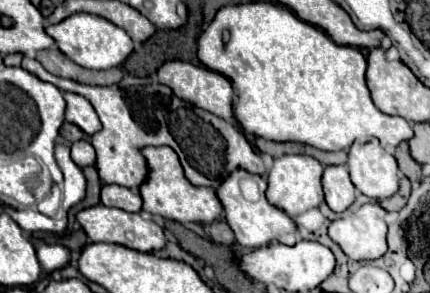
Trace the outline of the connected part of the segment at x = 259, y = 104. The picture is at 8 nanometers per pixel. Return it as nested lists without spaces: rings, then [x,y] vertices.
[[[254,1],[254,3],[242,3],[242,5],[226,5],[222,9],[216,11],[212,23],[200,33],[198,37],[198,59],[204,67],[228,77],[234,87],[236,87],[236,105],[234,105],[234,115],[238,119],[238,123],[242,125],[242,129],[246,133],[254,133],[262,139],[268,141],[298,141],[298,143],[306,143],[312,145],[316,149],[324,149],[324,151],[340,151],[340,149],[348,149],[354,141],[364,141],[368,137],[376,137],[380,141],[380,145],[384,149],[394,149],[398,147],[398,143],[408,141],[412,137],[412,125],[402,119],[402,117],[392,117],[382,113],[370,97],[370,91],[366,87],[366,57],[360,49],[356,47],[346,47],[346,45],[336,45],[324,31],[320,31],[318,27],[312,27],[310,23],[304,23],[302,19],[298,19],[296,15],[292,15],[292,11],[284,5],[276,5],[276,3],[266,3],[266,1]]]

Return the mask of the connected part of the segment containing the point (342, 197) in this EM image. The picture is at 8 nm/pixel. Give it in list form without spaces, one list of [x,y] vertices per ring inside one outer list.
[[[328,165],[322,175],[322,187],[324,199],[332,211],[344,213],[352,205],[356,187],[352,185],[348,169],[344,165]]]

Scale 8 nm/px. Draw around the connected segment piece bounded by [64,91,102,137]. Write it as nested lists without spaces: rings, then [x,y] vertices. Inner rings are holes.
[[[64,91],[64,101],[66,101],[66,121],[80,127],[80,131],[86,137],[90,137],[92,133],[96,133],[102,127],[96,111],[88,99],[84,99],[78,93]]]

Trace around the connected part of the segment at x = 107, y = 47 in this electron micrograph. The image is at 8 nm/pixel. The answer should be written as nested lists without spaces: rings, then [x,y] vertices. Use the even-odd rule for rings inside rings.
[[[74,13],[64,21],[60,21],[58,25],[48,25],[46,31],[56,41],[58,49],[64,55],[68,55],[68,59],[72,59],[74,63],[86,69],[112,69],[120,65],[132,51],[132,39],[124,29],[116,27],[104,17],[90,15],[90,13]]]

